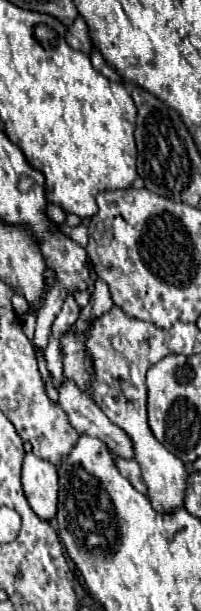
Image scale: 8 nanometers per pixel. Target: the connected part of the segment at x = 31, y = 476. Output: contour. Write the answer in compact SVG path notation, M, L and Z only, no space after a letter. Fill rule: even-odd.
M34 454L24 456L22 486L30 508L42 518L50 520L56 514L58 504L58 474L56 466L36 458Z

